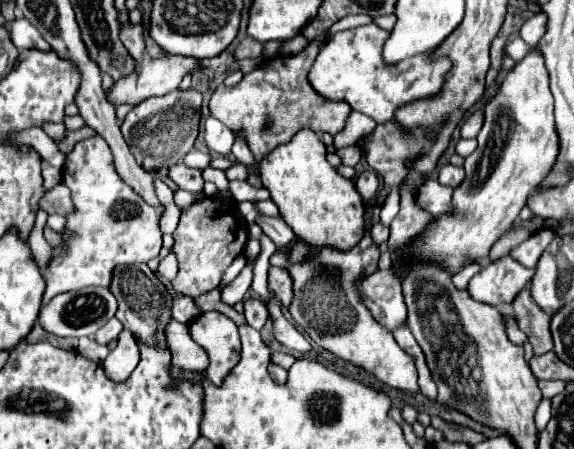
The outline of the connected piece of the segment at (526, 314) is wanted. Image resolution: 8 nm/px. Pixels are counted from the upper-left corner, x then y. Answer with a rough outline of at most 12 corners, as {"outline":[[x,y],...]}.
{"outline":[[530,290],[514,300],[514,316],[534,354],[552,350],[550,316]]}

